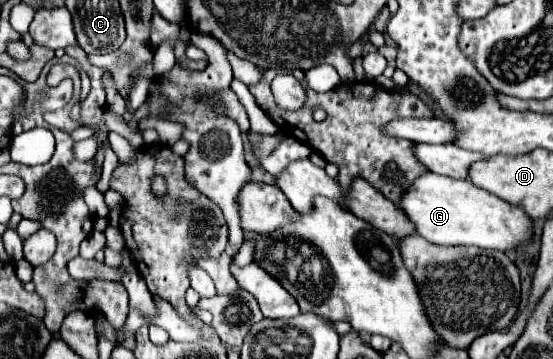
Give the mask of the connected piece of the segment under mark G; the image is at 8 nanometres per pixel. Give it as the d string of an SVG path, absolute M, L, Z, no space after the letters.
M427 172L403 194L399 206L425 240L441 246L477 246L511 252L533 238L533 222L525 210L489 194L471 180L455 180Z

